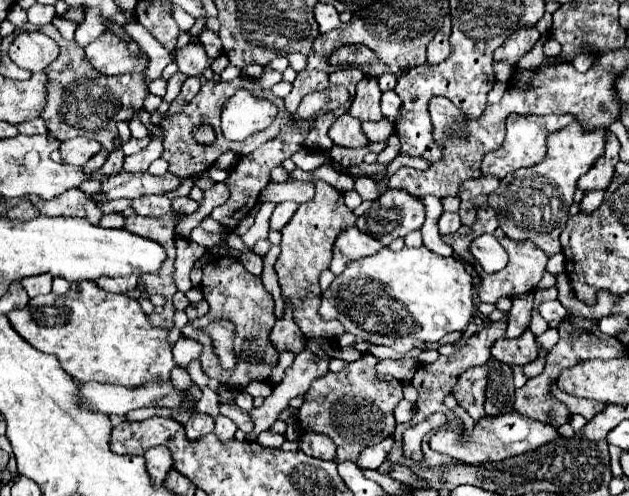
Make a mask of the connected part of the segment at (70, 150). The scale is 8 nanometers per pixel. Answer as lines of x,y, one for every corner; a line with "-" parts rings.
75,138
61,144
61,154
65,164
79,164
83,166
91,156
95,156
103,146
91,138

